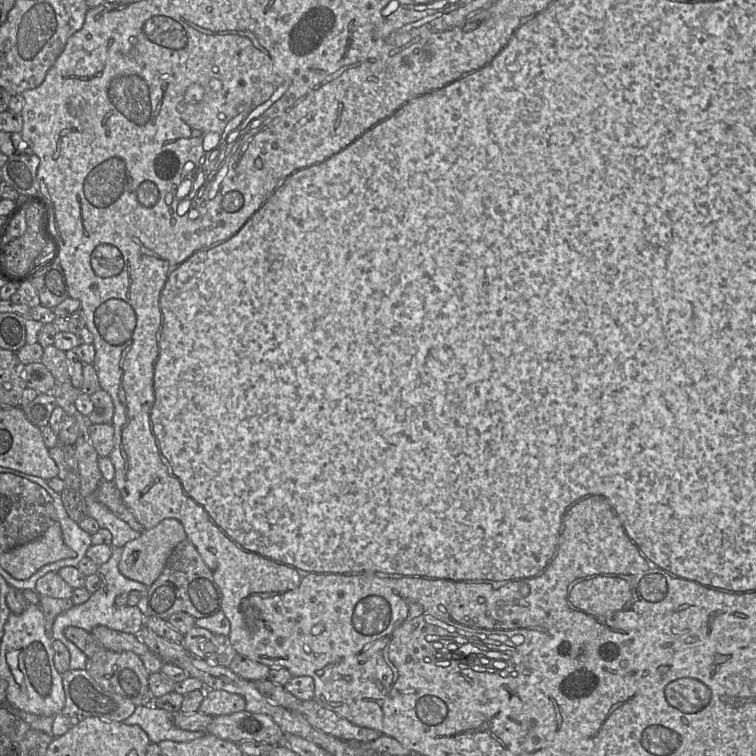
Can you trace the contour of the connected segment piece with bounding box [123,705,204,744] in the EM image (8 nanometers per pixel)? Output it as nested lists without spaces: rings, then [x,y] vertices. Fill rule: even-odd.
[[[153,705],[136,706],[133,714],[123,723],[140,726],[148,735],[150,741],[155,744],[164,740],[189,742],[204,734],[203,732],[186,731],[176,727],[174,713]]]

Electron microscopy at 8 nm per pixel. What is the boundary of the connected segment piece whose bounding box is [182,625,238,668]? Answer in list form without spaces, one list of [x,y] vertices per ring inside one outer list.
[[[196,625],[184,635],[182,644],[192,656],[228,668],[238,654],[228,636],[214,634]]]

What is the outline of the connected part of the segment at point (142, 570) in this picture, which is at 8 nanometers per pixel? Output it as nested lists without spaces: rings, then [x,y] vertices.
[[[166,518],[150,529],[145,529],[140,536],[123,546],[119,562],[119,571],[128,579],[151,586],[162,573],[173,549],[187,538],[182,523],[175,518]]]

